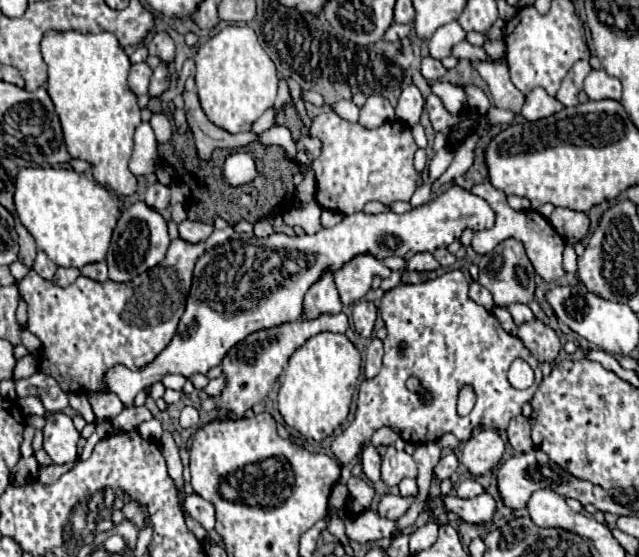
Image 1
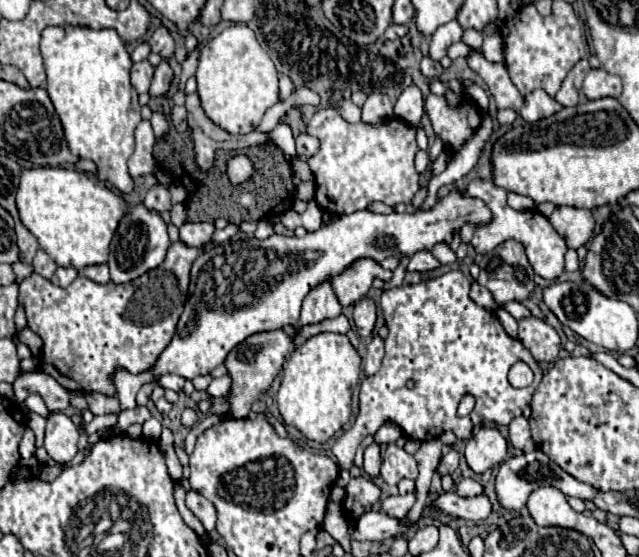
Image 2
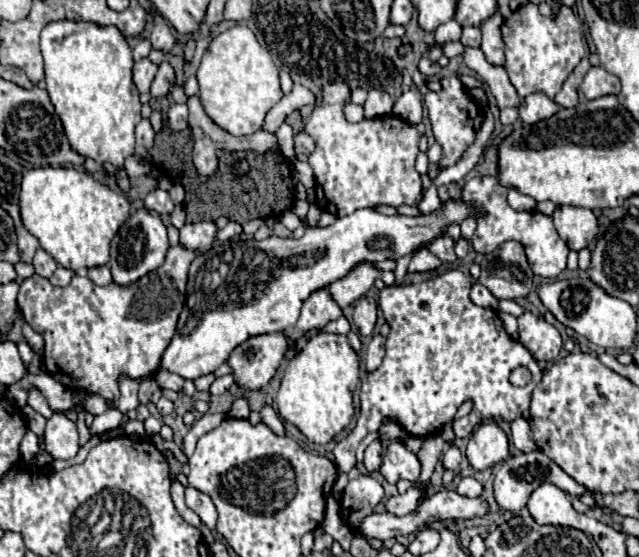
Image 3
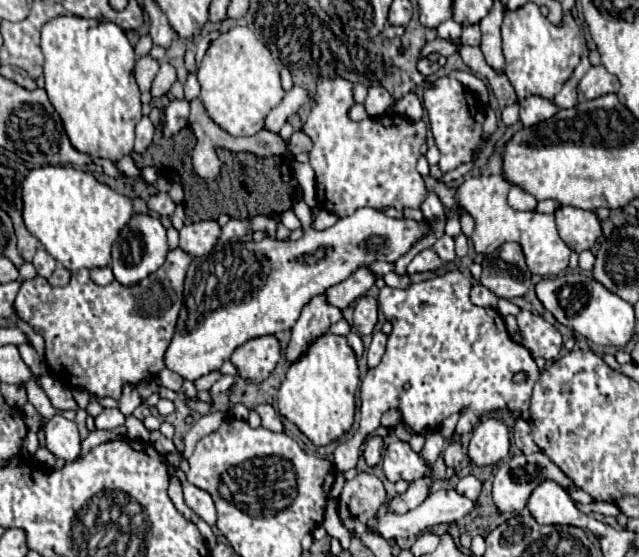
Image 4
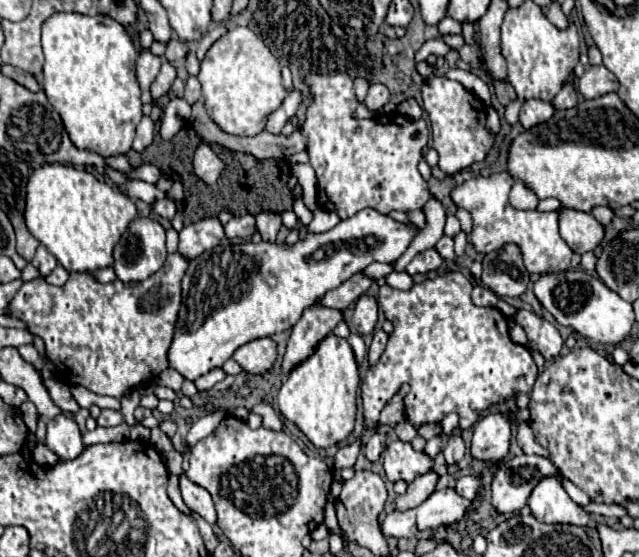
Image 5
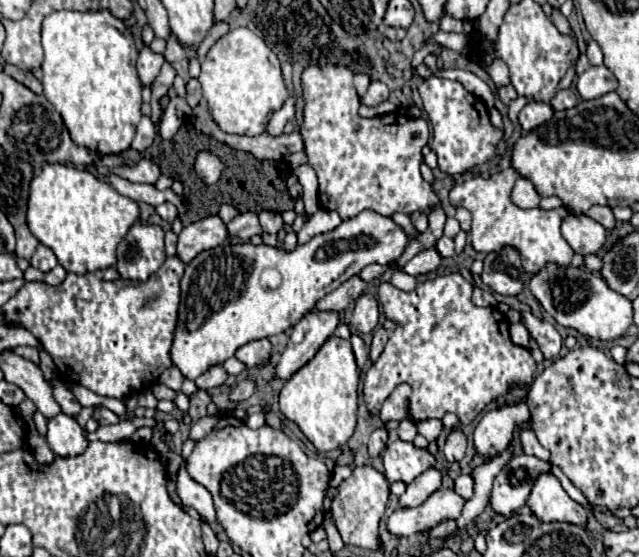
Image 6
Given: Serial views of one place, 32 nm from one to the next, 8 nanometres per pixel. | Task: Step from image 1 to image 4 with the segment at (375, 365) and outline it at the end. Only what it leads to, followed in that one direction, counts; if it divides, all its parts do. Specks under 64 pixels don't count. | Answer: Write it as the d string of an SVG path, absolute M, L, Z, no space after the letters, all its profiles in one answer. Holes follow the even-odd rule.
M376 332L372 338L372 344L366 350L368 356L368 368L376 368L384 356L384 346L386 346L386 336L382 332Z

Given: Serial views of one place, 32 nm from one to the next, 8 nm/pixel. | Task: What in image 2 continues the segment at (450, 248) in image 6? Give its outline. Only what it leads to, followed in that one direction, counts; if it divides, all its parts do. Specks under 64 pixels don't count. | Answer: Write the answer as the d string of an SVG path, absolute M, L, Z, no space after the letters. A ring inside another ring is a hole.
M440 242L432 248L432 254L434 258L440 262L440 264L454 264L456 262L456 254L450 250L450 246L446 242Z

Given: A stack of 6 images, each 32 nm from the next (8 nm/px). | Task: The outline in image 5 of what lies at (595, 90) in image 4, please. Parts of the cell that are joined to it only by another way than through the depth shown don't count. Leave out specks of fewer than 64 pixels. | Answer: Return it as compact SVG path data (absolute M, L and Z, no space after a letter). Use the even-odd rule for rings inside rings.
M592 66L580 80L578 80L578 90L584 94L584 98L598 98L608 92L618 90L618 80L608 68L604 66Z

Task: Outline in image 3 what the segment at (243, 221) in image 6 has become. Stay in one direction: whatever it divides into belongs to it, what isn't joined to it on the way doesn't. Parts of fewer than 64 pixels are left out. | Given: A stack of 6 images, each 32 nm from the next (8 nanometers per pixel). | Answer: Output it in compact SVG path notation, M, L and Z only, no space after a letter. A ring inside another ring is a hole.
M228 222L222 230L218 230L218 234L216 234L216 240L230 240L230 238L234 238L236 234L242 234L242 226L240 224L236 224L236 222Z

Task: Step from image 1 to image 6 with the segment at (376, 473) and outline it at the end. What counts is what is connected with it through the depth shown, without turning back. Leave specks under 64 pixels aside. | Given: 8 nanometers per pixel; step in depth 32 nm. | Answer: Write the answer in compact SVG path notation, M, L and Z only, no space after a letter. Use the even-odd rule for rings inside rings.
M376 428L370 436L370 442L368 442L368 456L370 458L376 458L380 456L380 452L386 448L386 440L388 440L388 434L384 428Z

